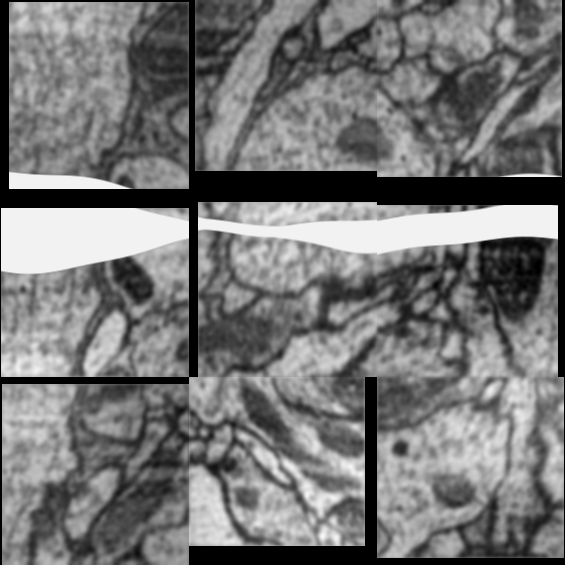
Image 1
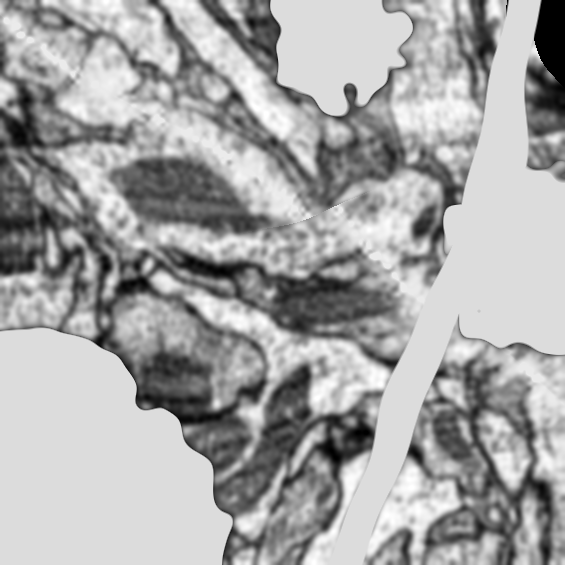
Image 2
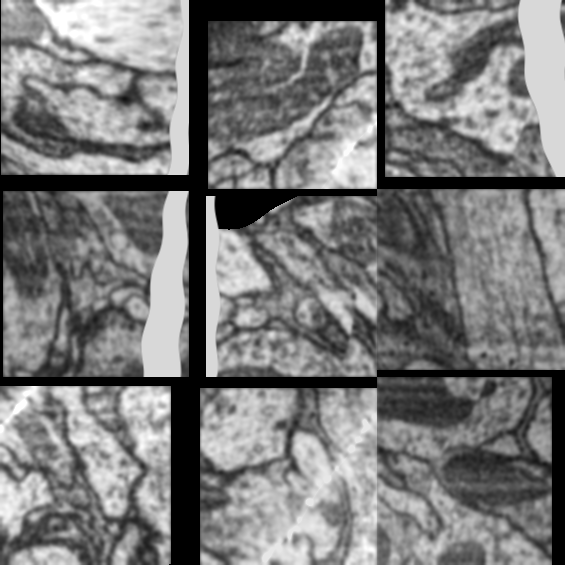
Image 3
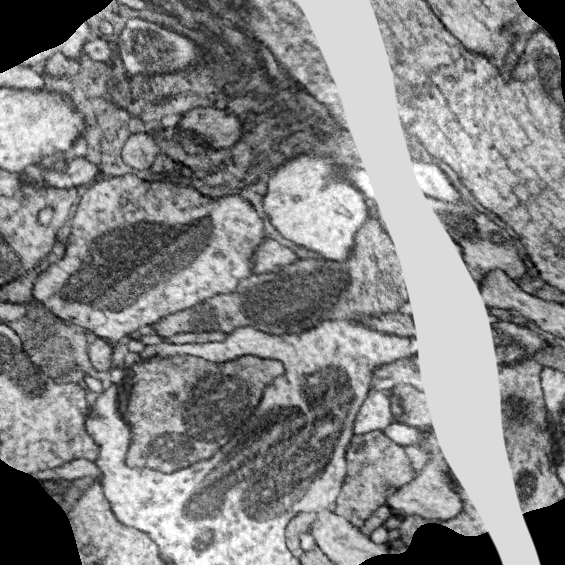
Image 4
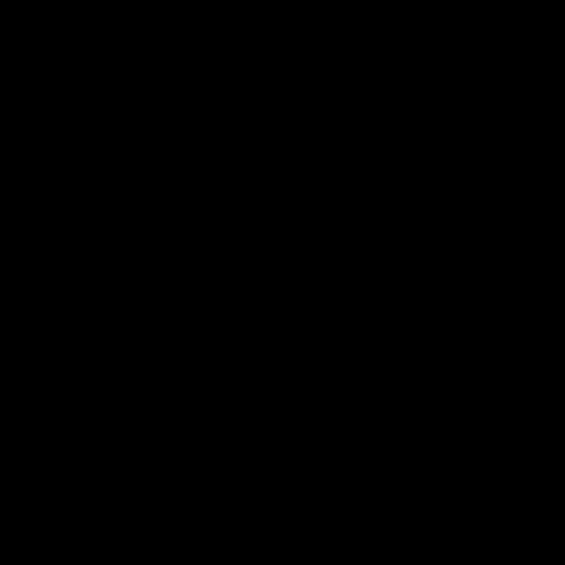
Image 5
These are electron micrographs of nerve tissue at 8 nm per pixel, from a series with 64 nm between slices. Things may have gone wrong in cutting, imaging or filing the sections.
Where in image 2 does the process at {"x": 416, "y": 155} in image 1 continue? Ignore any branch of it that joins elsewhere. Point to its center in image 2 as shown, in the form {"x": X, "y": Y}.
{"x": 203, "y": 196}

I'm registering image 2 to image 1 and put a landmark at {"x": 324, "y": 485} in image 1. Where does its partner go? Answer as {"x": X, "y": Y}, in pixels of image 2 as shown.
{"x": 246, "y": 499}

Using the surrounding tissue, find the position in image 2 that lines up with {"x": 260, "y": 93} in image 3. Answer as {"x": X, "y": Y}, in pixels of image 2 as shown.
{"x": 227, "y": 474}

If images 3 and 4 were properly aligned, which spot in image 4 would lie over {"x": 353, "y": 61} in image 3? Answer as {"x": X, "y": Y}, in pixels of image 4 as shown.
{"x": 350, "y": 390}

